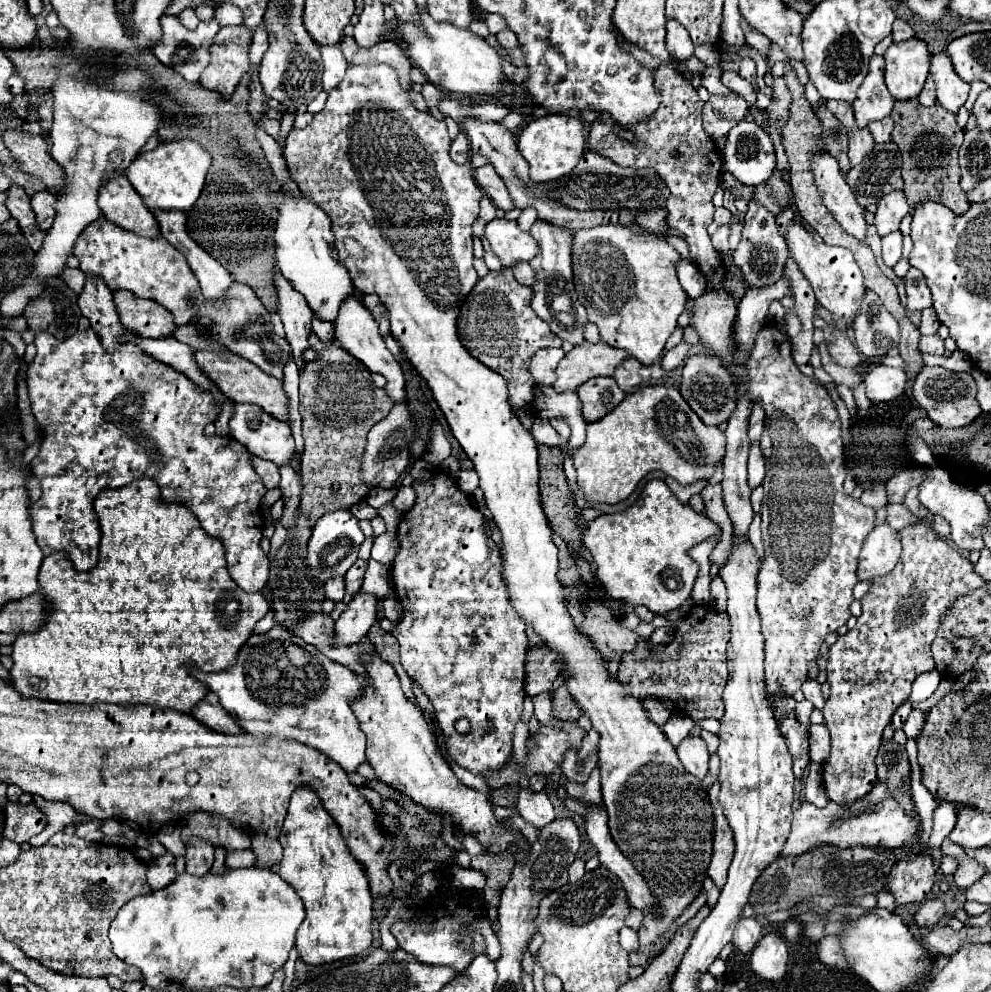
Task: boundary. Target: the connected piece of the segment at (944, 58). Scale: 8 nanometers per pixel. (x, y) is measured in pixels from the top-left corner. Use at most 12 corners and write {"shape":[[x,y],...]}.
{"shape":[[946,52],[932,54],[938,104],[956,114],[970,90]]}

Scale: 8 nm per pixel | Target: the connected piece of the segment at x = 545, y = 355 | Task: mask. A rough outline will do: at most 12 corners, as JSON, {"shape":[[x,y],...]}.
{"shape":[[562,348],[540,350],[530,372],[540,386],[556,382]]}

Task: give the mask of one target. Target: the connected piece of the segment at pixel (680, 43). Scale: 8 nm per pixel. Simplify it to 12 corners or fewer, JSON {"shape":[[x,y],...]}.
{"shape":[[666,22],[666,50],[676,60],[694,56],[688,32]]}

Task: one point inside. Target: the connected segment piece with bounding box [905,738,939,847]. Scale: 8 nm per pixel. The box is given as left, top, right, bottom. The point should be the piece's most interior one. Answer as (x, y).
(925, 802)

